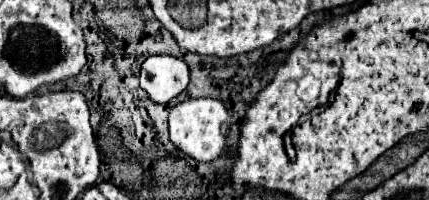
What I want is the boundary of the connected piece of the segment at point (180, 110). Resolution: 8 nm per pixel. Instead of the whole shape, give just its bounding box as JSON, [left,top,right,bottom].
[169,98,227,162]

